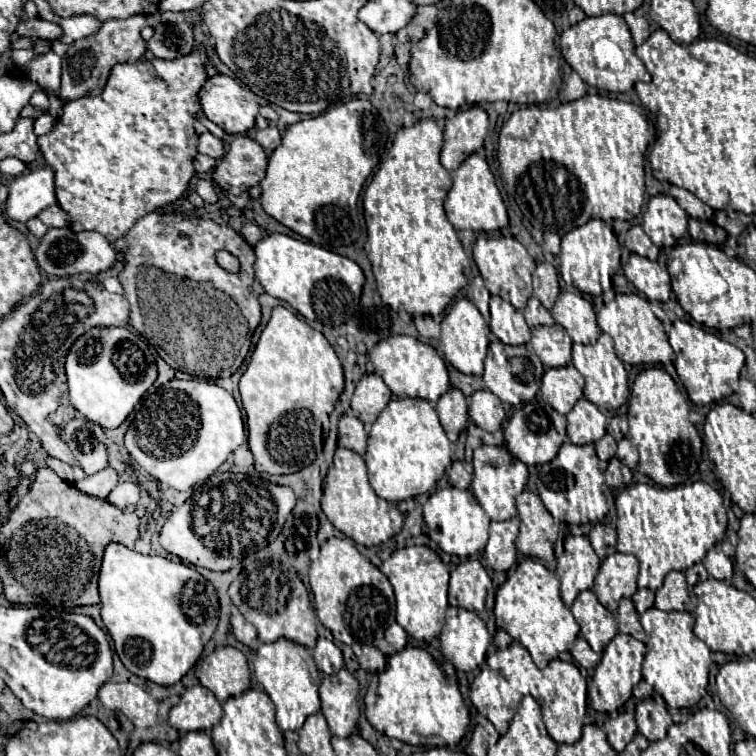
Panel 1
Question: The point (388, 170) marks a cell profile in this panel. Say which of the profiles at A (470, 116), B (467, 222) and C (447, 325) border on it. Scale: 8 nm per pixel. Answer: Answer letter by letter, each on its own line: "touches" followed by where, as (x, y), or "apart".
A: touches (440, 151)
B: touches (443, 204)
C: touches (450, 305)

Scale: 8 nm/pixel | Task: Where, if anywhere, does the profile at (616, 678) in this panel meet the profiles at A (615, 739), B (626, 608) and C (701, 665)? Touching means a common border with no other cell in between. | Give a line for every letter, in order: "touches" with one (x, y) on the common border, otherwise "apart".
A: touches (615, 716)
B: touches (631, 636)
C: touches (644, 659)

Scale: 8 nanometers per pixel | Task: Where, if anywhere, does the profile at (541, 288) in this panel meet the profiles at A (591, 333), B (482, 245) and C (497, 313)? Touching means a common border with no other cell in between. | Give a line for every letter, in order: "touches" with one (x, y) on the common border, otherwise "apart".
A: touches (555, 300)
B: touches (532, 279)
C: apart

